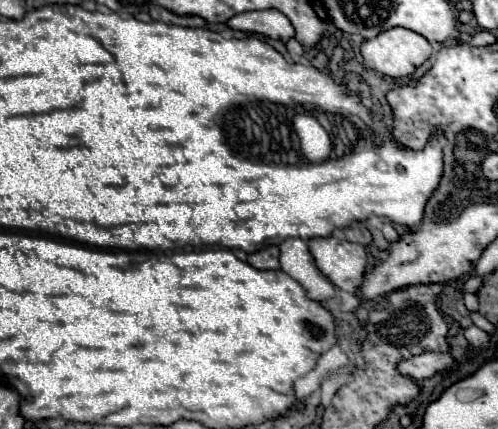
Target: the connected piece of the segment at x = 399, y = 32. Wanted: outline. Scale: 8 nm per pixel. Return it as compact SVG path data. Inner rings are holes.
M393 27L361 45L361 55L367 65L387 77L407 77L421 67L433 49L429 41L405 27Z

